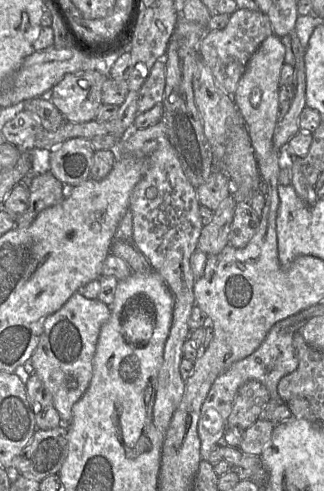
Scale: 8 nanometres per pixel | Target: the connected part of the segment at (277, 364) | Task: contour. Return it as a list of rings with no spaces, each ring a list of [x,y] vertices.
[[[290,317],[281,320],[273,325],[273,327],[268,332],[266,338],[260,344],[260,346],[248,357],[234,363],[228,370],[222,373],[220,376],[216,378],[214,381],[206,400],[204,401],[200,419],[198,423],[198,435],[201,441],[201,459],[208,461],[210,453],[213,447],[217,444],[223,443],[223,437],[225,434],[227,426],[227,420],[232,411],[233,401],[236,396],[238,389],[248,381],[255,380],[263,384],[269,394],[271,400],[280,401],[281,403],[285,403],[280,399],[278,394],[278,383],[280,379],[293,371],[295,371],[298,367],[298,360],[294,352],[293,348],[293,336],[294,333],[289,331],[290,326]]]

